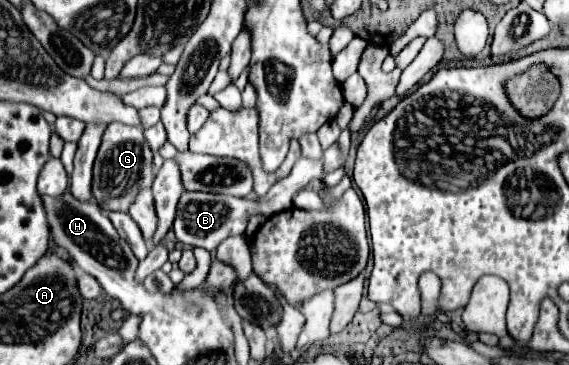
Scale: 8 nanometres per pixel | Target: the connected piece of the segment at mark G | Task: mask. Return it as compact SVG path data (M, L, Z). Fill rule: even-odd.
M110 124L102 136L102 144L94 164L92 196L102 210L126 212L140 188L152 186L152 150L148 148L142 130L126 124Z

